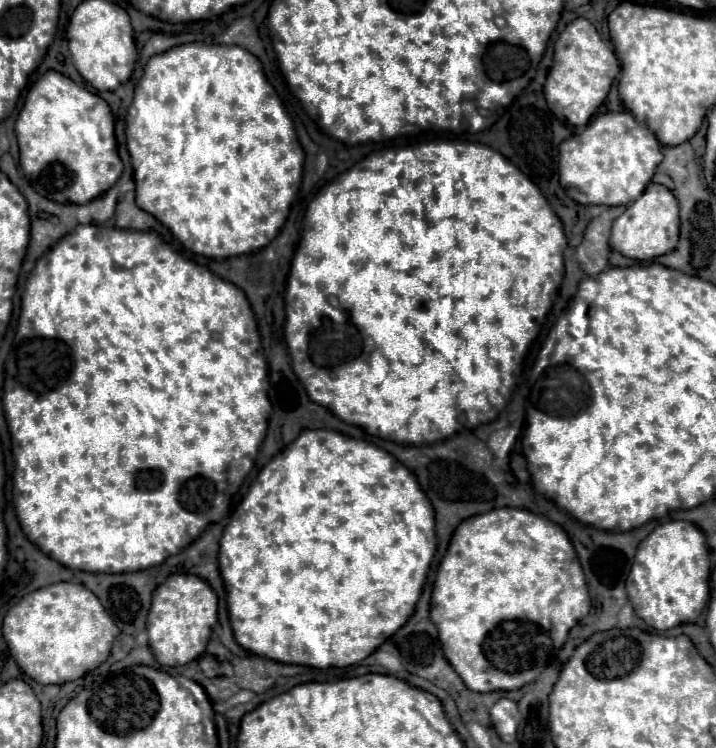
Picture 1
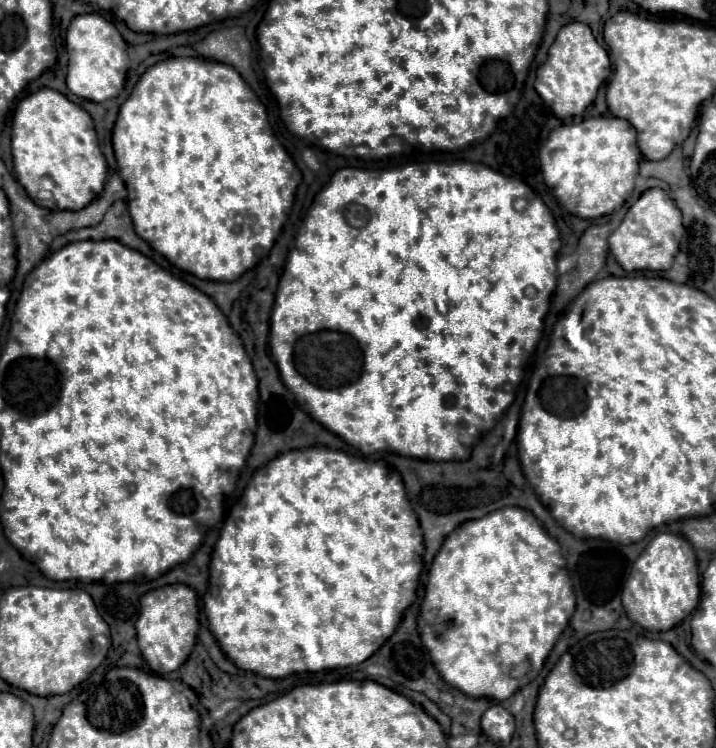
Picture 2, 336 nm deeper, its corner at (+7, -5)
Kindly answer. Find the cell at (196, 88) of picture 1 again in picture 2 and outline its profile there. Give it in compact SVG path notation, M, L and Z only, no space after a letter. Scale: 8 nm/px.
M171 57L167 61L155 63L149 67L141 79L137 81L131 97L121 105L117 121L113 125L113 151L119 165L119 175L125 181L127 187L127 205L129 213L133 217L133 225L139 237L143 237L157 253L167 257L175 267L189 271L197 275L199 279L211 279L211 281L235 281L239 275L243 275L247 269L257 265L263 257L269 255L277 233L285 224L287 213L293 205L295 189L301 181L301 171L293 163L293 159L287 155L283 145L273 135L273 129L267 119L267 111L263 103L257 99L257 95L251 91L251 87L245 83L245 79L235 71L235 67L211 59L197 59L197 57Z

